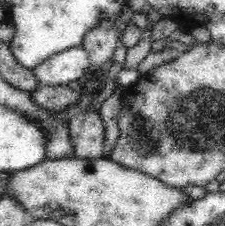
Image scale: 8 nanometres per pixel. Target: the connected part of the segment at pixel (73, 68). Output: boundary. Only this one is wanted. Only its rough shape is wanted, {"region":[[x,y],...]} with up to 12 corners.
{"region":[[77,46],[34,67],[41,86],[66,86],[91,67]]}

